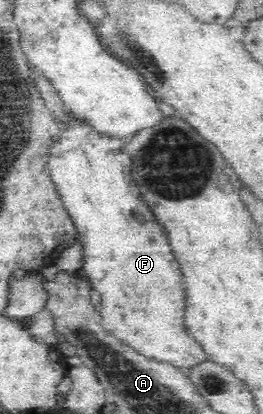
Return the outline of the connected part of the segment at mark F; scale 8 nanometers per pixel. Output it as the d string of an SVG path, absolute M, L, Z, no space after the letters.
M71 114L71 118L66 120L66 122L67 124L65 124L65 128L61 130L61 134L57 136L57 140L53 140L53 144L49 146L49 174L57 188L57 192L59 192L59 196L61 196L63 204L65 204L65 208L67 208L67 212L69 212L69 216L73 218L73 224L75 224L75 228L77 228L77 240L83 244L83 266L81 266L81 272L83 272L83 276L87 276L87 279L91 282L91 286L93 286L93 290L97 290L97 292L101 294L101 306L103 306L103 310L98 313L99 318L101 318L101 323L105 329L115 334L118 339L123 340L123 342L131 342L129 346L133 346L139 354L143 354L143 356L147 356L147 358L155 358L155 360L159 360L159 362L169 360L169 362L175 364L178 369L186 371L192 366L195 366L197 362L203 362L203 360L205 360L205 352L201 350L201 346L197 346L197 342L195 342L189 334L185 334L185 290L183 290L183 272L181 272L181 266L177 264L177 260L175 260L175 256L173 256L173 250L171 250L171 246L169 246L167 232L165 232L165 228L155 220L155 216L153 216L153 212L151 212L151 207L145 204L143 194L141 194L137 182L129 176L129 174L131 174L131 156L129 156L129 152L125 152L124 149L125 146L129 144L130 139L113 138L113 136L107 138L107 134L97 132L87 120L79 120L79 118L75 118L73 114Z

